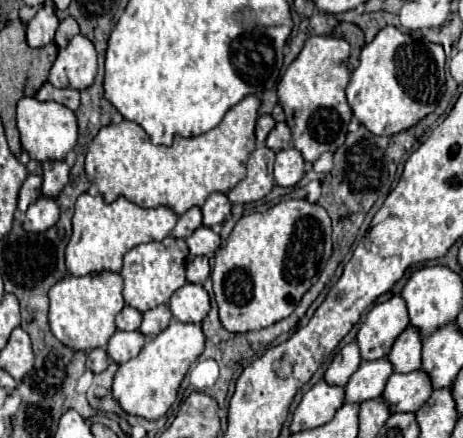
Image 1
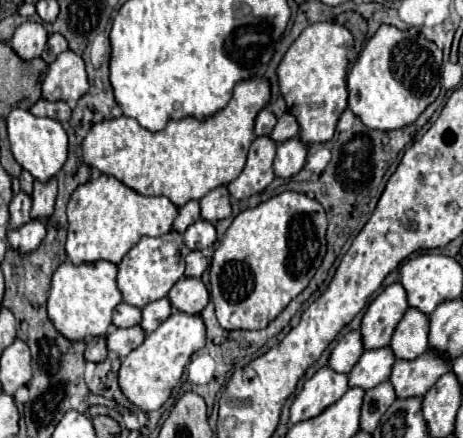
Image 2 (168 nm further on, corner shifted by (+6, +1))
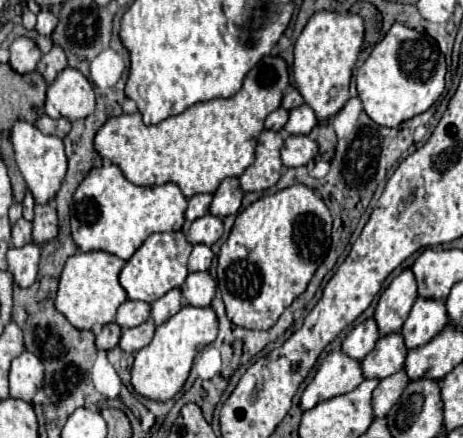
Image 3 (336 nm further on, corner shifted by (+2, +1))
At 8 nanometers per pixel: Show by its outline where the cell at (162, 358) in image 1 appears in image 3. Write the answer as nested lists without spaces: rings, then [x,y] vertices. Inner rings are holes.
[[[183,306],[175,316],[171,316],[167,322],[157,326],[155,338],[149,346],[141,348],[135,354],[135,362],[131,368],[131,384],[133,388],[151,400],[165,402],[171,400],[185,384],[193,358],[199,350],[209,346],[217,338],[217,314],[211,306],[195,308],[195,306]]]

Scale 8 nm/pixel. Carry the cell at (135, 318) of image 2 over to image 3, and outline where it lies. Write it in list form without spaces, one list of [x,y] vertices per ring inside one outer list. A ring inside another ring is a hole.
[[[127,300],[119,306],[117,310],[117,324],[127,330],[127,328],[135,328],[139,324],[143,324],[145,320],[149,320],[151,316],[151,306],[145,302],[135,302],[135,300]]]

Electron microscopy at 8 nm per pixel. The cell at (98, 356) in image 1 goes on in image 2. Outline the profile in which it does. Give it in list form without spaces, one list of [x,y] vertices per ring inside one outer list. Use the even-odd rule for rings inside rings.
[[[91,338],[87,340],[87,350],[85,350],[85,360],[99,364],[101,360],[107,358],[107,348],[105,348],[105,338]]]

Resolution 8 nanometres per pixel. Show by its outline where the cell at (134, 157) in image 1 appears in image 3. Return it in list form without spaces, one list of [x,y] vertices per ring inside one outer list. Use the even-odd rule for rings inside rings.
[[[263,56],[259,60],[259,64],[255,64],[249,70],[249,74],[245,76],[243,88],[235,96],[213,98],[207,102],[193,104],[185,112],[181,112],[177,116],[169,116],[167,120],[163,120],[155,126],[145,126],[141,112],[109,118],[95,136],[95,150],[103,158],[117,164],[123,170],[125,178],[133,184],[153,186],[153,184],[175,182],[187,198],[201,194],[201,192],[213,194],[217,190],[217,186],[221,184],[221,180],[225,180],[229,176],[241,176],[245,172],[245,168],[253,162],[257,138],[259,138],[261,130],[265,128],[263,126],[265,116],[281,106],[281,98],[283,98],[283,92],[287,86],[289,86],[287,62],[281,56]]]

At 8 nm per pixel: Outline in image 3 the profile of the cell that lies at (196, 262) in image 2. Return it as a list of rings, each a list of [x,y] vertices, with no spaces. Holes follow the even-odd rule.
[[[195,244],[193,252],[189,256],[189,272],[201,272],[201,270],[209,270],[213,260],[213,252],[207,244]]]

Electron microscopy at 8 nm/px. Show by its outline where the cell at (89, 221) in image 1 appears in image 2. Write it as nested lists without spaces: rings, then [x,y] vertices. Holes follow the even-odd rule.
[[[101,174],[93,182],[81,184],[67,204],[69,232],[65,242],[67,258],[73,264],[107,260],[119,264],[121,258],[135,246],[143,236],[163,236],[171,230],[177,216],[177,206],[165,196],[141,196],[115,180],[113,176]]]

